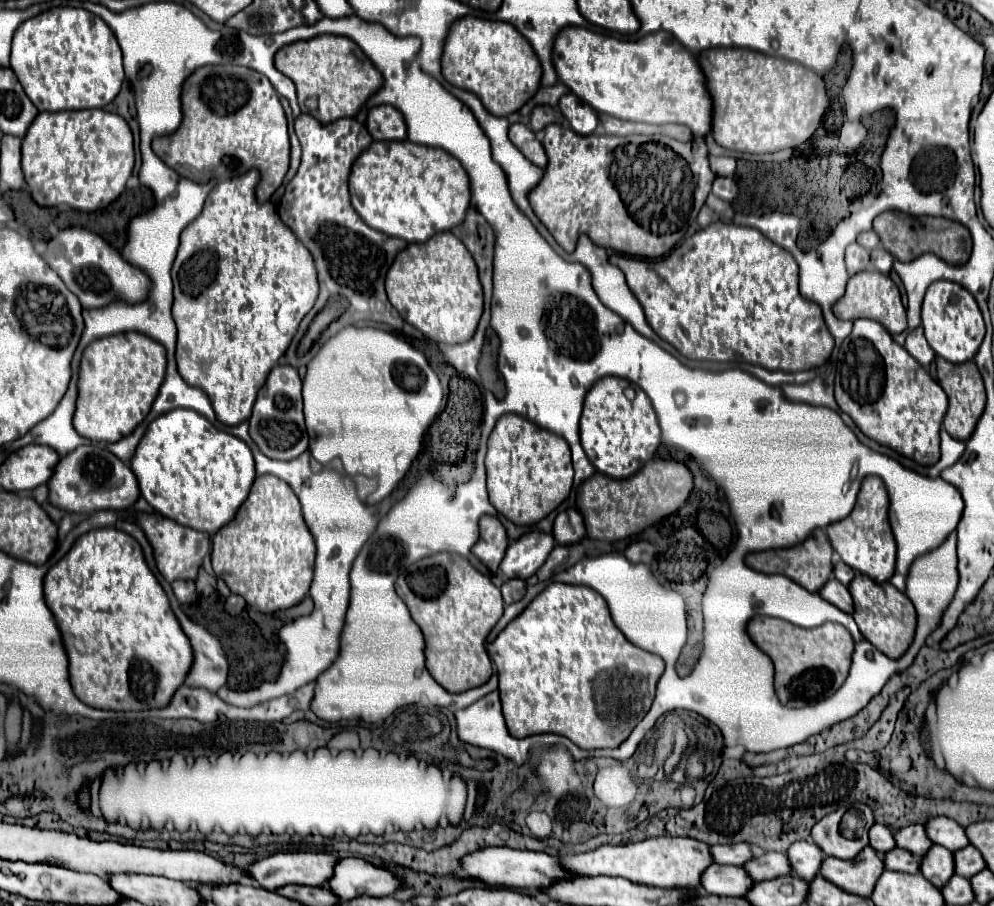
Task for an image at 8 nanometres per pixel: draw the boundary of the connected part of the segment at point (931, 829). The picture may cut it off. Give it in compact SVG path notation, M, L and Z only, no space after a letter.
M935 817L927 825L927 835L935 845L943 845L951 851L959 851L969 845L969 839L965 835L965 827L961 827L957 821L949 817Z

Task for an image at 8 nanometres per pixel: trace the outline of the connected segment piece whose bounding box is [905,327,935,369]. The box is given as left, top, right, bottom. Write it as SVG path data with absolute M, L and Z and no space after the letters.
M917 327L915 331L909 331L907 341L905 341L905 349L927 369L935 357L935 351L929 347L925 335L923 335L923 327Z

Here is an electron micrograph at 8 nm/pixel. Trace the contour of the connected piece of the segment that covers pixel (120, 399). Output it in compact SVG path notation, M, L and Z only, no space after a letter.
M119 333L91 343L81 359L79 399L73 425L91 441L115 443L135 431L149 415L151 405L165 379L165 347L143 333Z

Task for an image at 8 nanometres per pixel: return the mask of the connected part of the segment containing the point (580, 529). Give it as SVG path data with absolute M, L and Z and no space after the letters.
M565 509L557 515L553 525L553 535L557 543L577 543L585 537L585 525L583 517L577 509Z

